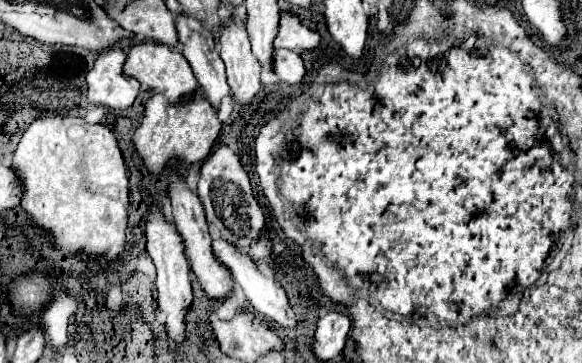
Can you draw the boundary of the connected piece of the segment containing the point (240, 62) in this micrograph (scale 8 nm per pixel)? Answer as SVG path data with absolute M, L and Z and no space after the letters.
M231 16L231 20L223 26L219 54L227 66L227 80L231 86L233 100L239 104L251 102L261 88L259 86L261 64L251 52L245 20Z

